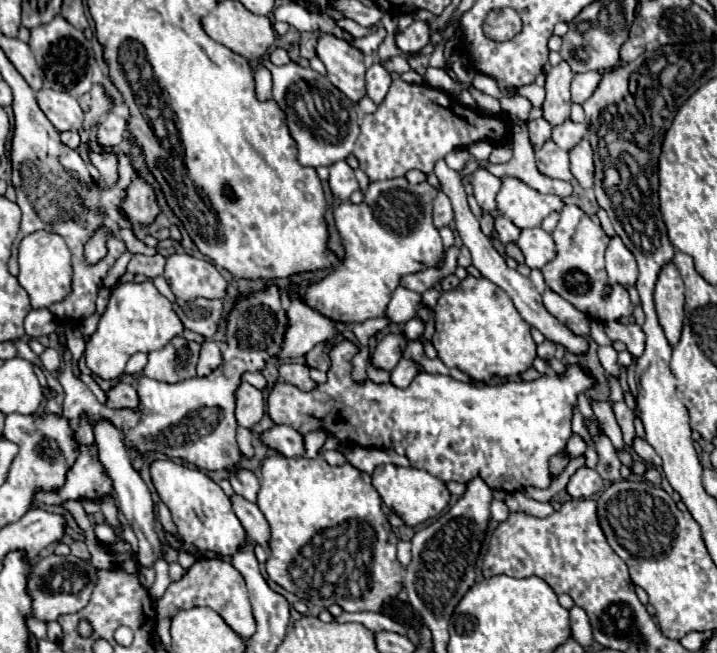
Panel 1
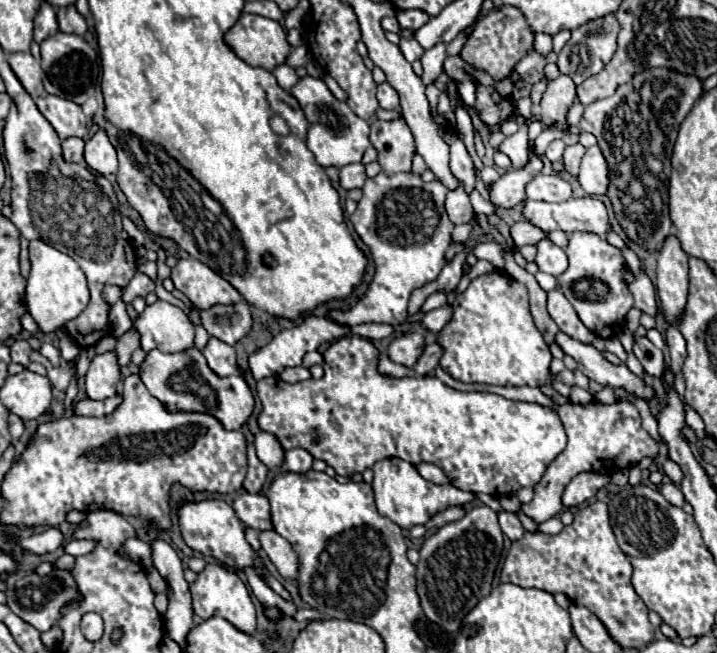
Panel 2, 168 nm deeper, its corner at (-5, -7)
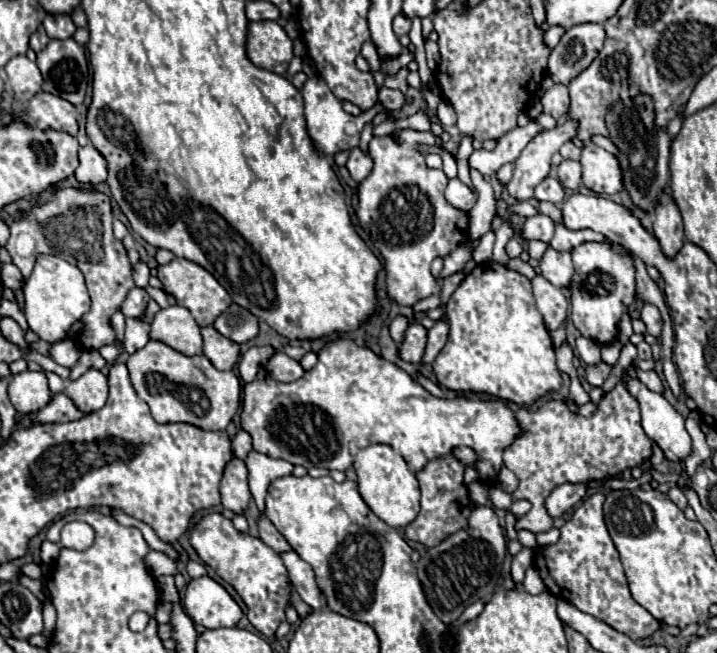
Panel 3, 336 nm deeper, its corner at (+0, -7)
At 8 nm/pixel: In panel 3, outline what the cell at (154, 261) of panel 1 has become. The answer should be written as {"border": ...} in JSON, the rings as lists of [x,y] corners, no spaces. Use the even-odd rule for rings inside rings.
{"border":[[[134,287],[128,291],[120,311],[124,313],[124,317],[140,317],[144,313],[148,301],[150,301],[150,295],[142,287]]]}

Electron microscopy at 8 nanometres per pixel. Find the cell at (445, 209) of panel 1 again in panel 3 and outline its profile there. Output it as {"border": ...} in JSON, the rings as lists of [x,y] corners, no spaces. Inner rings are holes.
{"border":[[[450,179],[444,197],[452,207],[456,207],[462,213],[468,213],[476,203],[476,195],[460,179]]]}

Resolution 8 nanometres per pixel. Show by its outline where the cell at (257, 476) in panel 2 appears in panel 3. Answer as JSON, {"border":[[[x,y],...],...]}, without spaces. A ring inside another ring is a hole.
{"border":[[[234,459],[230,467],[226,467],[222,485],[222,505],[234,513],[244,513],[250,501],[250,489],[248,489],[248,469],[242,459]]]}

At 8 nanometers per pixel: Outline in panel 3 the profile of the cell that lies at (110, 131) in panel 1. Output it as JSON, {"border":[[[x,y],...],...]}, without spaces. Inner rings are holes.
{"border":[[[92,143],[80,147],[80,165],[76,169],[76,179],[86,185],[98,185],[106,181],[108,175],[108,163],[106,159],[92,147]]]}

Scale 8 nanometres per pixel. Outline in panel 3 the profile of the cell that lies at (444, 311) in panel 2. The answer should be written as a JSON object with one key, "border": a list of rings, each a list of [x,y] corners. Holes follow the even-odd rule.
{"border":[[[456,273],[456,275],[452,275],[450,279],[444,279],[444,283],[442,283],[442,293],[440,293],[440,305],[442,305],[442,307],[446,307],[450,295],[452,295],[454,289],[462,283],[462,279],[464,279],[464,273]]]}

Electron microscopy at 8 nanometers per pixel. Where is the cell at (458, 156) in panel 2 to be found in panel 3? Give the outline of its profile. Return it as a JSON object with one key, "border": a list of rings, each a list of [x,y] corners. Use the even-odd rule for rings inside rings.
{"border":[[[404,129],[400,131],[400,141],[402,143],[396,143],[390,135],[370,141],[374,167],[358,185],[360,203],[356,217],[384,259],[386,295],[398,305],[412,307],[416,301],[440,291],[430,273],[430,263],[436,257],[448,255],[468,237],[468,215],[454,211],[454,207],[446,203],[444,189],[448,177],[442,169],[428,169],[424,155],[414,149],[416,143],[434,145],[436,137],[432,131]]]}

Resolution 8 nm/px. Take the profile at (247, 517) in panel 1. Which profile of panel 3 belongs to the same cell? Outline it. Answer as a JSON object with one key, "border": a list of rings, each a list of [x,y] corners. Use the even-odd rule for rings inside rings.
{"border":[[[294,551],[280,553],[280,559],[284,561],[284,565],[288,569],[290,585],[296,589],[296,593],[302,597],[302,601],[306,601],[312,609],[322,609],[326,603],[322,603],[322,595],[318,595],[318,587],[314,587],[312,567],[304,559],[300,559],[300,555]]]}

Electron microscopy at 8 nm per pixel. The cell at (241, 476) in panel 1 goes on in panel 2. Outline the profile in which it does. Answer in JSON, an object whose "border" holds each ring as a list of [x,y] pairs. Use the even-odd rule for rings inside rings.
{"border":[[[251,493],[239,495],[233,503],[233,511],[245,525],[249,525],[257,531],[273,529],[269,501],[263,495],[251,495]]]}

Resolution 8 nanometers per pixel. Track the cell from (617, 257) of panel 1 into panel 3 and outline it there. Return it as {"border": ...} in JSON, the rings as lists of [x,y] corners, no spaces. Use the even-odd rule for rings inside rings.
{"border":[[[644,303],[642,307],[642,317],[640,317],[648,329],[650,335],[654,337],[660,337],[660,331],[662,331],[662,317],[660,317],[660,311],[656,305],[652,303]]]}

